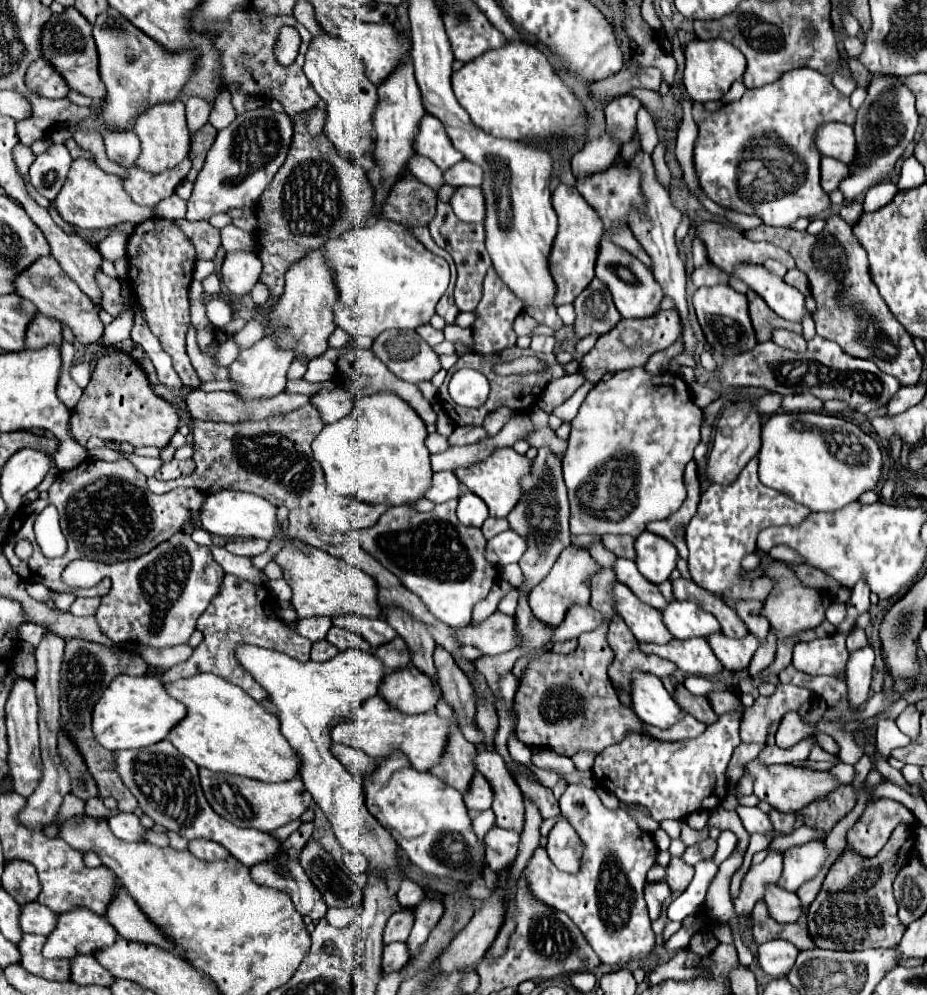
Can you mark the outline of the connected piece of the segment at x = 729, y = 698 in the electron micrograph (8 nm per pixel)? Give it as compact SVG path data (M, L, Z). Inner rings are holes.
M716 691L716 693L710 693L708 697L710 697L710 703L714 705L714 711L718 715L724 715L724 713L730 713L730 711L736 709L740 713L740 717L742 717L744 705L740 703L736 693L732 693L732 691Z

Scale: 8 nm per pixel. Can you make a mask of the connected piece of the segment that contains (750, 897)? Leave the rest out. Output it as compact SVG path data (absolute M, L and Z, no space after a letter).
M770 853L762 863L752 865L746 873L740 889L740 897L736 899L736 913L742 921L748 921L752 915L752 909L758 899L762 899L764 885L776 883L782 875L782 853Z

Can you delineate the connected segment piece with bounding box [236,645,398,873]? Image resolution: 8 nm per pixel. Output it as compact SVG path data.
M238 645L236 659L268 693L268 701L276 705L282 735L290 741L300 759L300 777L316 805L326 813L340 845L344 849L362 853L368 859L370 869L388 873L398 865L398 845L370 815L364 803L362 783L354 781L352 775L340 765L328 743L328 731L348 717L350 711L354 711L362 701L378 693L378 685L386 673L380 659L376 659L372 653L350 649L324 663L302 663L286 653L256 645Z

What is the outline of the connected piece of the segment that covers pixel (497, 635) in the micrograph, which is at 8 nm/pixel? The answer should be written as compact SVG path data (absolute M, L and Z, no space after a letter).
M494 611L482 623L468 623L466 627L452 627L452 637L462 645L472 645L484 655L506 653L516 647L514 617Z

